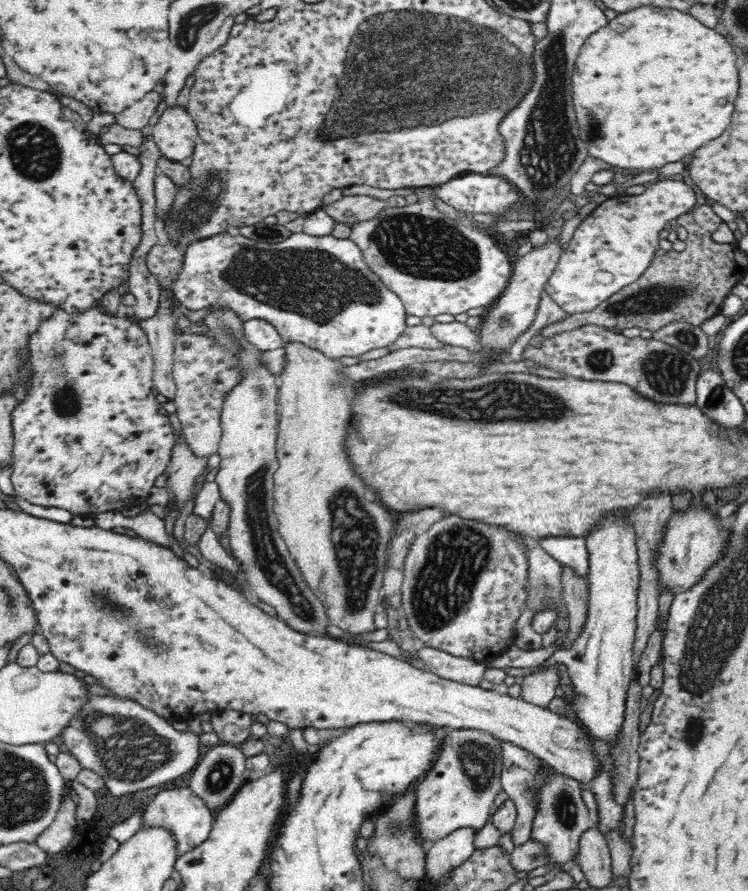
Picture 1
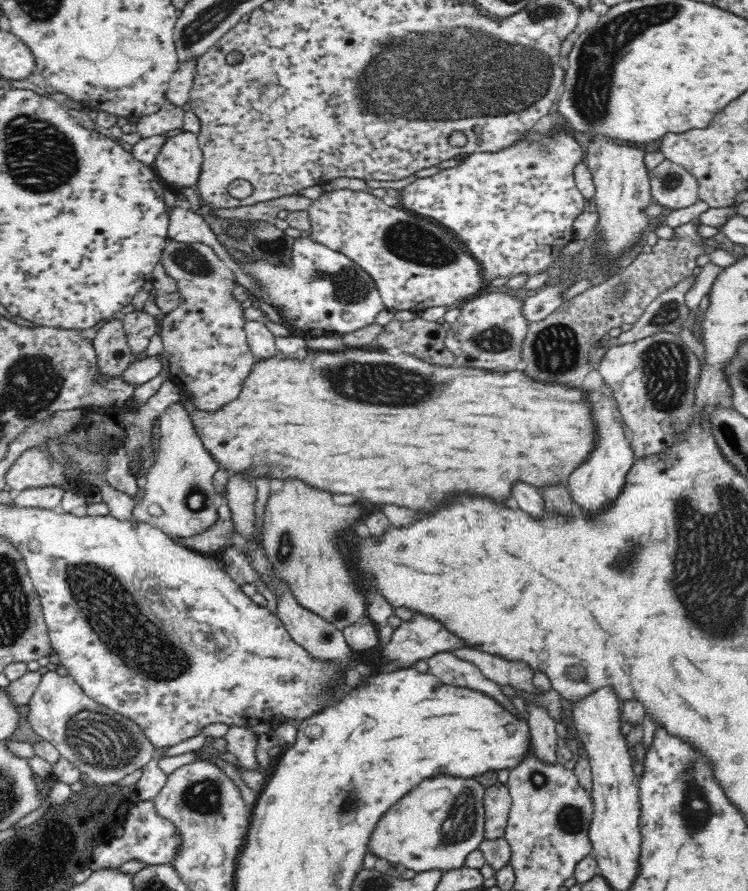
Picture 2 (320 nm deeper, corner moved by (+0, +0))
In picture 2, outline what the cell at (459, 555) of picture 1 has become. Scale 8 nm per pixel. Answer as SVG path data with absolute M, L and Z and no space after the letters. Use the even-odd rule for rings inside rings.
M416 613L413 621L403 622L399 628L393 631L391 640L386 645L382 645L379 658L380 662L384 664L395 663L397 668L406 668L414 665L419 660L426 660L439 652L462 647L466 647L466 643L450 633L440 621L432 620L428 616Z

